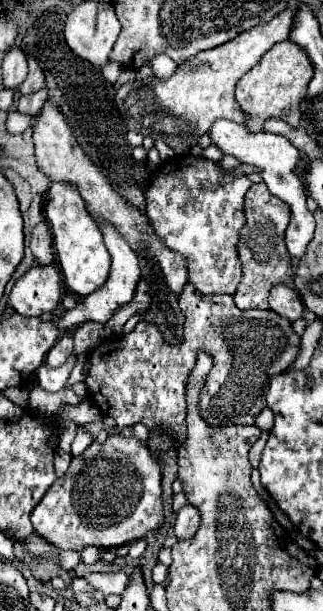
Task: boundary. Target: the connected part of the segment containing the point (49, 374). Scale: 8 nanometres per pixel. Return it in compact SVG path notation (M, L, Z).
M72 354L66 364L58 366L58 368L50 368L48 364L42 364L36 374L38 374L38 382L42 388L46 390L62 390L68 382L68 376L70 376L70 370L74 368L74 362L76 362L76 356Z

